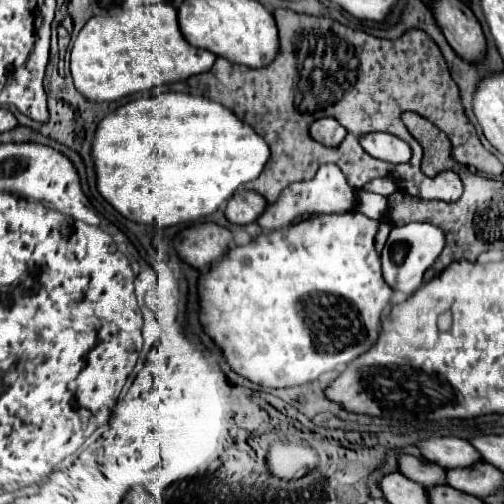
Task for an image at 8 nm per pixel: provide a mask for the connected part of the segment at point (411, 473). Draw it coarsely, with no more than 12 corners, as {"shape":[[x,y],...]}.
{"shape":[[400,457],[400,471],[422,487],[444,485],[446,471],[418,457]]}

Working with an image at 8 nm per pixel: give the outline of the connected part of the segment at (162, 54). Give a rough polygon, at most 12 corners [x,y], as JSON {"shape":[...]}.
{"shape":[[176,9],[92,17],[70,71],[90,101],[116,101],[212,69]]}

